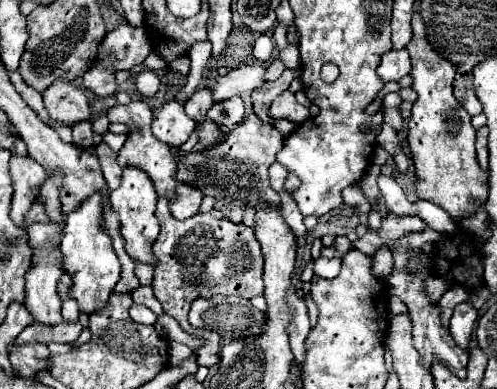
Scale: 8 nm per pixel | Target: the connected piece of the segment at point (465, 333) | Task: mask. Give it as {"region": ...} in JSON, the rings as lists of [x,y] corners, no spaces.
{"region":[[[468,301],[454,309],[454,315],[450,319],[450,335],[454,337],[458,347],[468,349],[474,327],[476,327],[476,319],[478,319],[478,313]]]}

